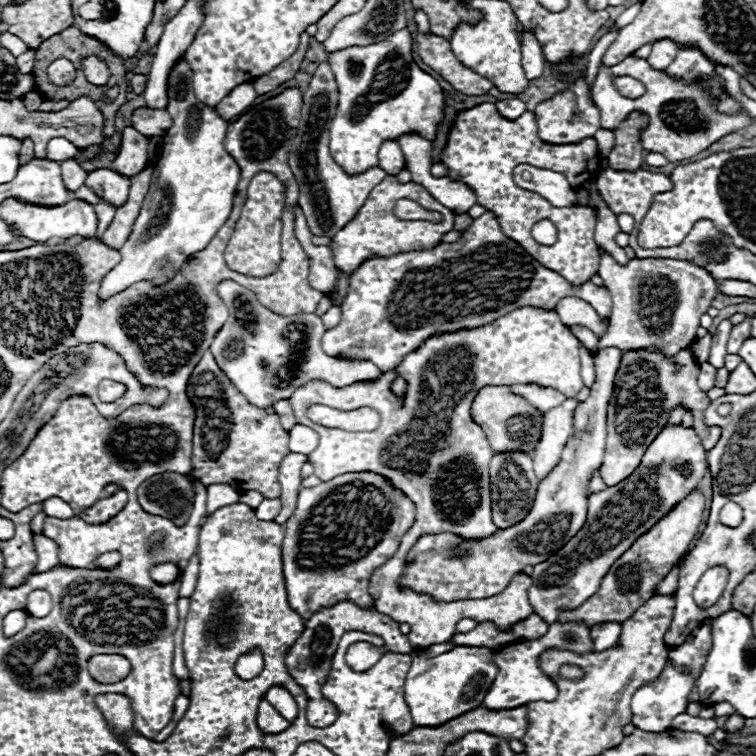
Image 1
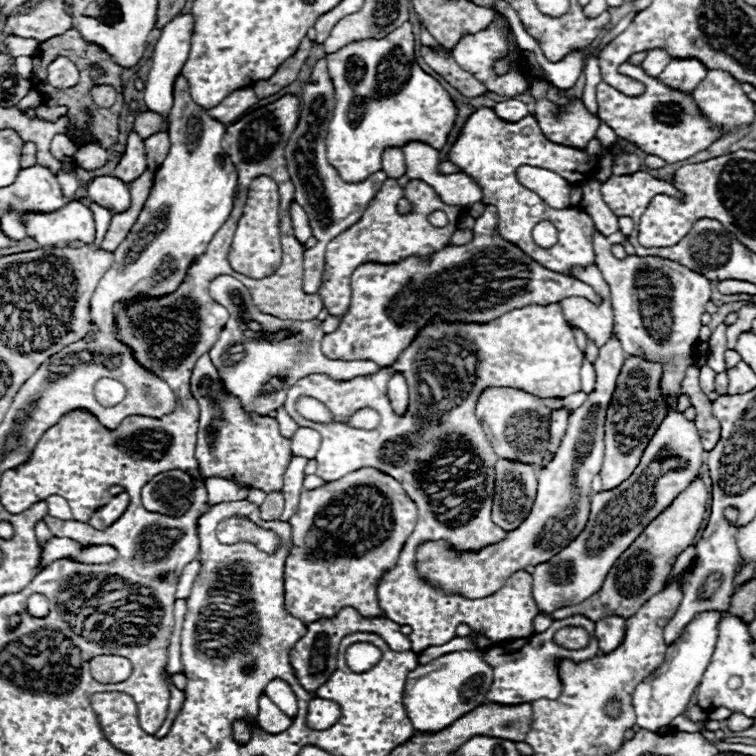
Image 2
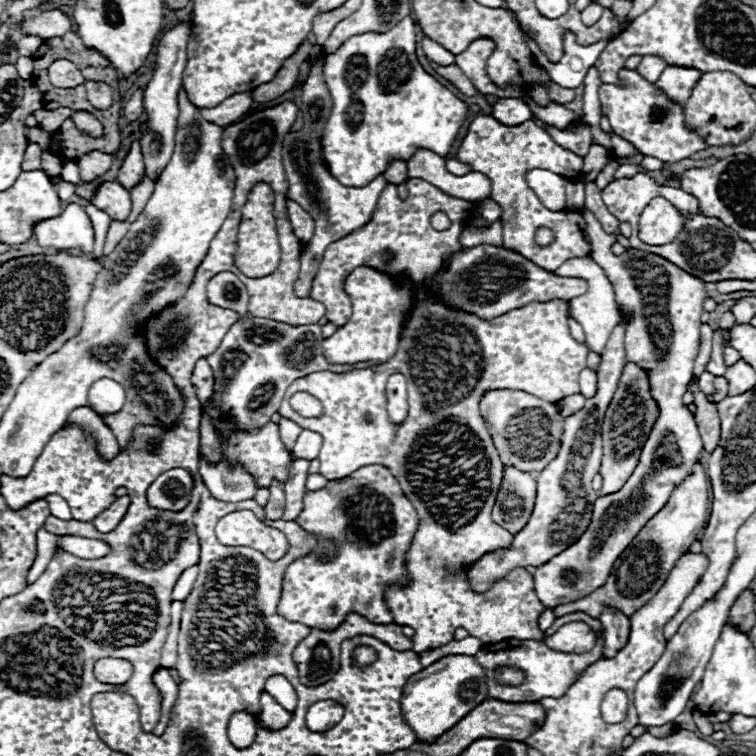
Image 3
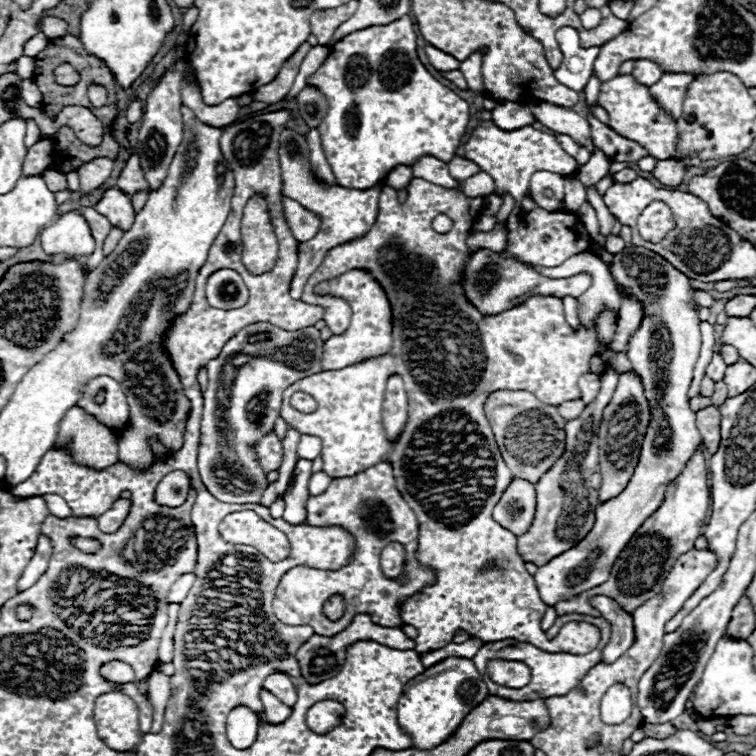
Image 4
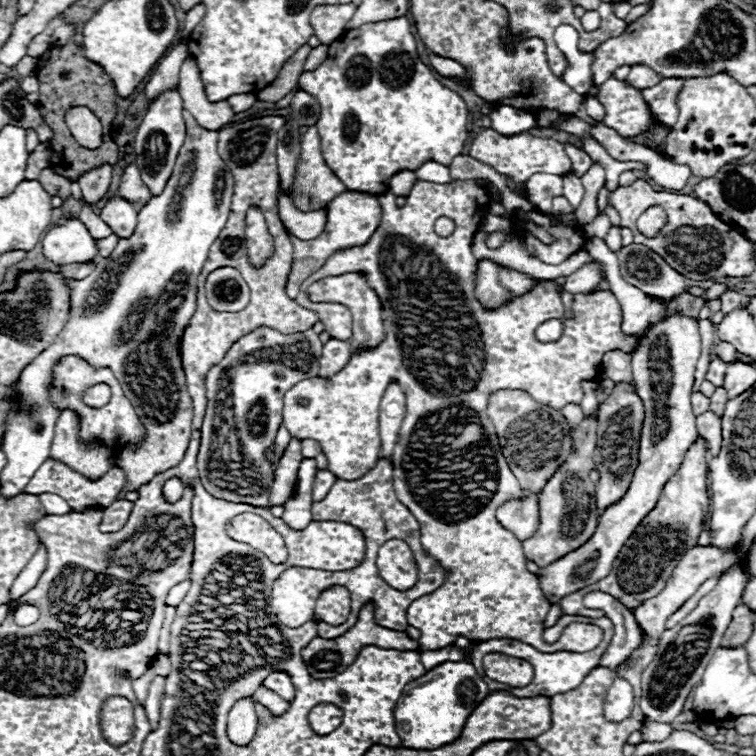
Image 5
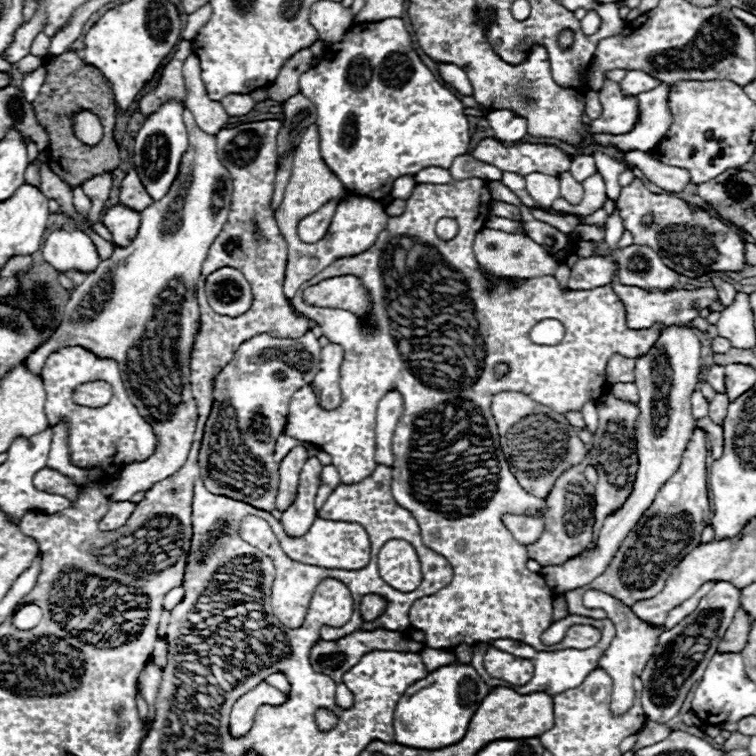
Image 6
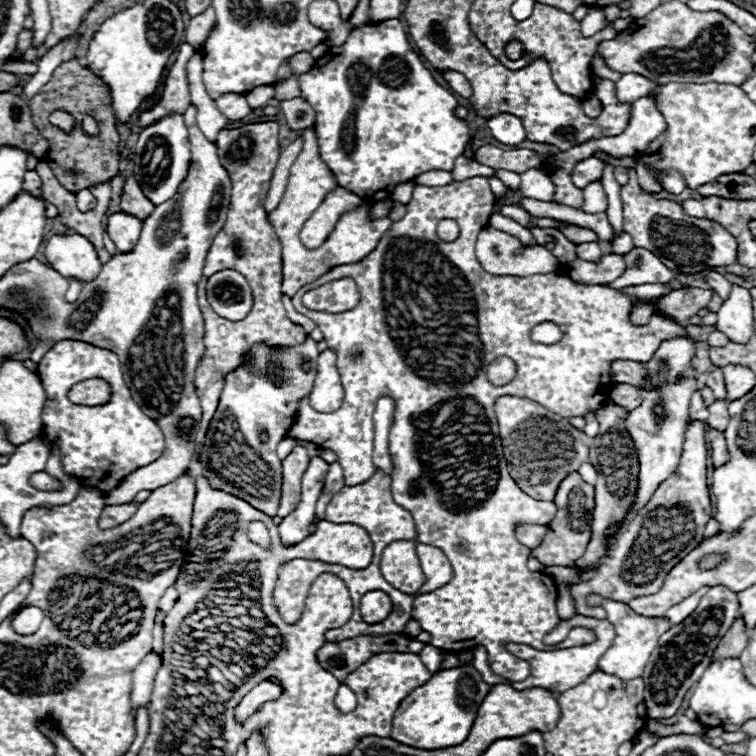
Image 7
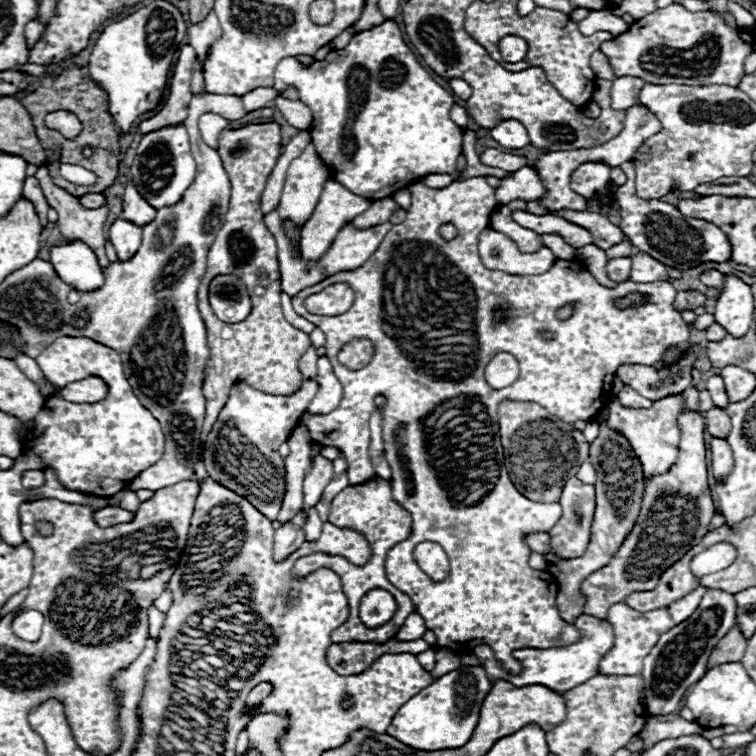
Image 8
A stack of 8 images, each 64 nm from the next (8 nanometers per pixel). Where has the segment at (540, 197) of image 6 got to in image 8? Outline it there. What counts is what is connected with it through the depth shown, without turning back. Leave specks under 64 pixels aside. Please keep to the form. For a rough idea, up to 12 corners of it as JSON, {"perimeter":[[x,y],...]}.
{"perimeter":[[530,166],[500,180],[498,204],[536,200],[546,188]]}

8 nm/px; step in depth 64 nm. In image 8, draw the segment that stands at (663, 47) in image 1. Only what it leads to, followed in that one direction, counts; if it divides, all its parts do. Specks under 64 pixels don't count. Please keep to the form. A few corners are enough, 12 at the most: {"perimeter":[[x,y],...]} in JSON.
{"perimeter":[[616,78],[610,90],[610,106],[626,110],[634,104],[644,80]]}

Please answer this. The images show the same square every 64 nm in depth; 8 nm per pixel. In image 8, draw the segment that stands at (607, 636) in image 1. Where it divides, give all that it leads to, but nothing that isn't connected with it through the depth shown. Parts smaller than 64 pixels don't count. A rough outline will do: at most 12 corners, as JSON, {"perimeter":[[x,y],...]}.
{"perimeter":[[614,604],[606,618],[614,648],[600,674],[638,676],[662,632],[674,628],[668,608],[636,612]]}

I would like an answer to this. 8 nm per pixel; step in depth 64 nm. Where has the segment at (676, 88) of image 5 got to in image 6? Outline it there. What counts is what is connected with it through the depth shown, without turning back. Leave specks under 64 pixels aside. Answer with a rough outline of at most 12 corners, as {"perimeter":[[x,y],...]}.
{"perimeter":[[668,84],[638,96],[638,120],[620,136],[592,144],[650,150],[670,128]]}

